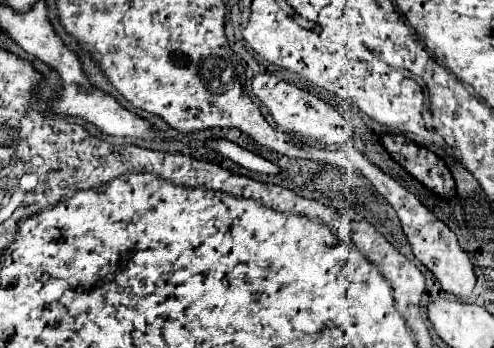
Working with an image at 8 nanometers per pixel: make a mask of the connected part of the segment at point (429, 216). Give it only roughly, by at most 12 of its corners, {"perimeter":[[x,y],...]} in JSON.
{"perimeter":[[378,166],[360,172],[396,210],[414,256],[454,296],[476,276],[456,234]]}

